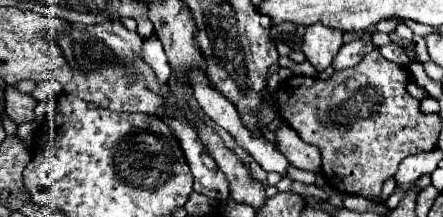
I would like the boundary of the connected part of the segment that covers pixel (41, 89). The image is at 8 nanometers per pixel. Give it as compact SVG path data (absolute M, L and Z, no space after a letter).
M46 81L46 83L38 83L32 91L32 97L36 101L56 101L62 95L62 87L54 81Z

